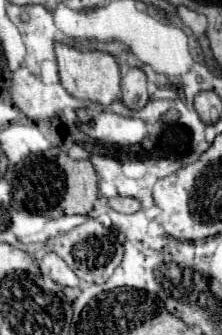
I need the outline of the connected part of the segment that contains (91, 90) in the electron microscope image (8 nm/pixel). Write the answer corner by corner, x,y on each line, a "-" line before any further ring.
56,43
54,49
58,59
58,69
60,69
60,83
72,97
94,101
100,105
110,105
114,99
120,99
120,69
110,53
102,53
102,51
82,53
64,43

